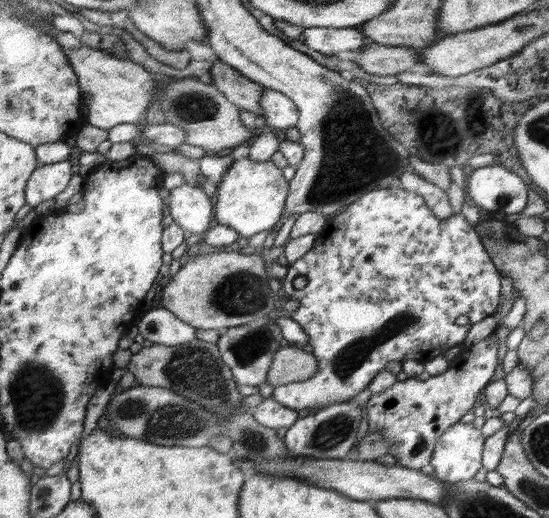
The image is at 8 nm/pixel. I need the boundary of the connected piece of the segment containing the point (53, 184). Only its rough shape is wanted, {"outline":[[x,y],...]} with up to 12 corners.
{"outline":[[69,161],[41,166],[27,183],[28,206],[58,196],[70,182]]}

